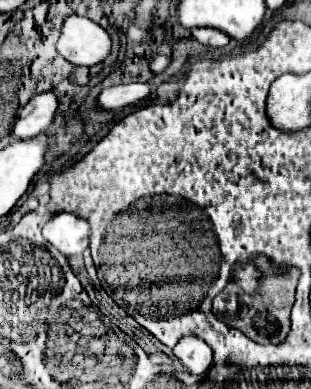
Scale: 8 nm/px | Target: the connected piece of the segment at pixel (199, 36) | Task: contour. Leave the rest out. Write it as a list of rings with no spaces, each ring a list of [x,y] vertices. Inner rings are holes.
[[[206,27],[192,29],[192,37],[198,43],[202,43],[206,47],[212,47],[212,49],[222,49],[222,47],[226,47],[230,43],[230,37],[226,37],[226,33],[218,31],[218,29],[206,29]]]

